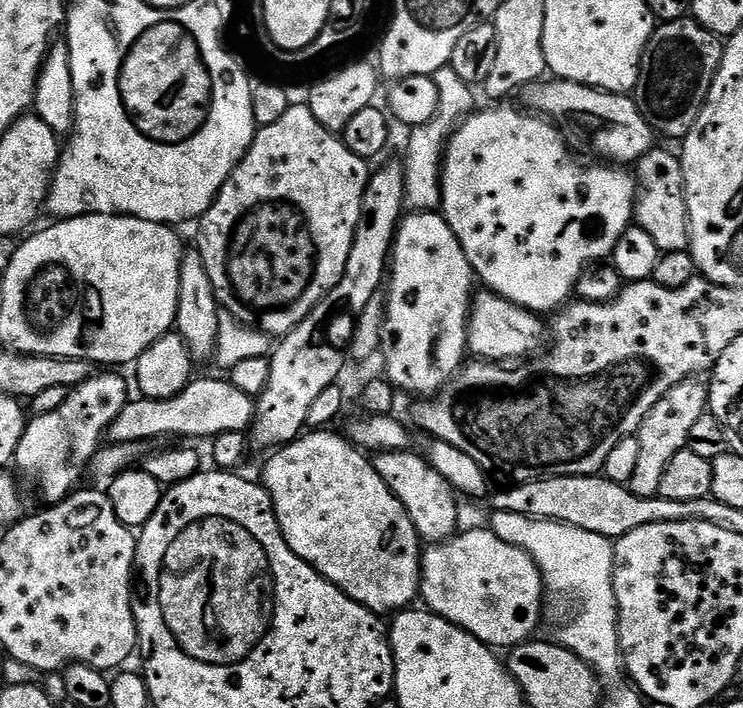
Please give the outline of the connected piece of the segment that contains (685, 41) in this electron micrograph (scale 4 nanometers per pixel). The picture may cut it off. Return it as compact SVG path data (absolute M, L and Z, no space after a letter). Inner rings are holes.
M695 19L661 23L644 47L640 73L634 89L636 108L646 118L653 133L683 141L700 116L716 71L724 57L721 37L707 32Z

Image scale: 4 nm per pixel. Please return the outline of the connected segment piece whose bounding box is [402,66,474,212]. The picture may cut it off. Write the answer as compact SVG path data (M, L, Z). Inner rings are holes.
M449 66L440 68L431 77L438 86L438 110L430 122L409 129L406 142L406 156L402 158L404 165L404 205L407 211L437 211L441 204L440 172L444 161L444 152L448 140L456 130L460 121L473 111L473 89Z

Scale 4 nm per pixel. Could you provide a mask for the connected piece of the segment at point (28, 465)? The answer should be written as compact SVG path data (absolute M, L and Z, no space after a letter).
M115 371L101 372L104 372L101 376L100 373L93 375L86 383L71 389L66 402L62 402L58 410L32 416L25 423L14 457L14 468L23 483L25 480L30 487L40 488L45 505L61 504L81 487L80 479L84 472L86 476L86 469L100 451L108 428L128 405L130 393L127 382L122 377L115 376L112 373Z

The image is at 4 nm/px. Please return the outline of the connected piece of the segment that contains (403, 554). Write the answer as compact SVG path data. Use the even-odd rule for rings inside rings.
M312 430L307 434L301 435L292 441L291 444L285 444L283 448L273 451L272 456L264 464L264 477L262 483L264 489L270 494L272 505L276 511L278 518L278 526L280 532L286 538L286 542L290 546L290 550L294 550L294 554L298 554L298 558L302 558L315 568L320 575L326 577L332 584L336 584L342 589L347 596L354 602L358 602L364 608L368 608L377 614L395 614L401 610L407 609L412 599L417 599L420 591L420 578L422 575L422 541L416 534L414 522L406 514L406 510L402 506L402 502L390 490L390 486L378 474L375 463L371 459L367 460L365 453L357 448L355 444L349 442L343 435L335 436L332 430Z

